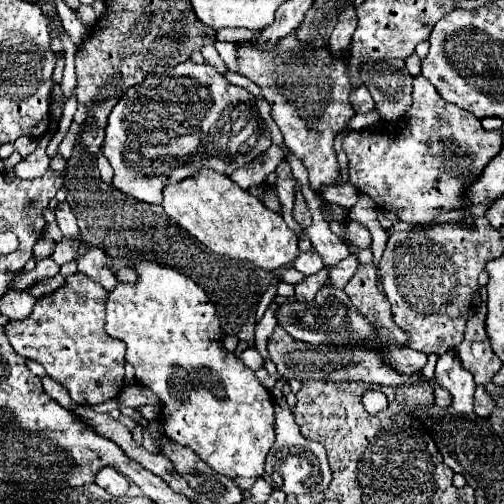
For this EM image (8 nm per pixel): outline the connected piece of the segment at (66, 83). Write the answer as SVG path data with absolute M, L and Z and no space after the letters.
M67 38L67 56L65 56L65 70L63 70L63 80L61 80L61 92L63 92L63 102L67 102L73 96L73 90L77 86L75 78L75 68L73 68L73 56L75 56L75 44L71 44L71 38Z

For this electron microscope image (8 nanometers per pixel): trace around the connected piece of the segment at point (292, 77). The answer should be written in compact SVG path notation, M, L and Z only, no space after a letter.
M295 34L283 38L275 52L259 52L259 48L239 46L241 74L253 80L271 106L271 116L283 132L287 148L303 162L309 172L309 182L315 192L321 186L333 186L341 182L341 166L333 148L335 136L355 116L349 104L349 76L347 56L343 60L331 60L325 48L311 50L295 40Z

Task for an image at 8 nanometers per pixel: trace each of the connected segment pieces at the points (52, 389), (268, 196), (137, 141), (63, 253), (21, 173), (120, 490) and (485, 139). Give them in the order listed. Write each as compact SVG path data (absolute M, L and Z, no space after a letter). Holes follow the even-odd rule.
M45 376L41 382L43 382L45 392L47 392L55 402L59 402L61 406L65 406L65 408L69 408L69 410L73 410L73 408L75 408L75 402L69 398L67 390L63 390L59 384L55 384L55 380L51 380L49 376Z
M263 184L261 186L261 202L269 208L269 210L275 210L275 212L281 212L281 204L279 204L279 198L277 198L277 190L275 190L275 186L273 184Z
M191 60L181 62L173 70L161 76L153 76L143 80L141 84L129 88L123 98L117 102L113 112L109 114L109 122L105 128L103 156L111 162L115 176L113 186L141 202L161 204L161 192L165 184L181 182L187 176L195 176L201 168L215 170L219 174L235 172L243 164L249 164L271 146L271 134L261 122L259 112L255 110L255 102L251 92L245 88L233 86L225 76L217 74L211 66L193 64ZM175 78L189 78L189 86L179 86Z
M63 238L63 240L57 244L57 248L55 248L55 252L53 252L51 258L53 258L59 266L63 266L63 264L67 264L67 262L71 262L71 260L75 258L79 246L81 246L79 242L75 242L75 246L73 246L73 244L67 242L67 238Z
M45 134L39 142L39 146L35 148L35 152L31 152L23 162L19 162L15 166L15 176L19 178L39 178L43 176L43 172L49 168L49 156L47 156L47 144L49 144L51 136Z
M107 466L103 468L99 474L97 474L97 480L95 480L97 486L101 486L103 490L107 490L111 496L119 498L119 496L125 496L127 490L129 490L129 482L123 474L119 474L115 468Z
M421 74L413 80L411 112L399 124L379 122L343 138L353 186L371 196L377 208L395 212L401 220L413 224L427 224L443 212L459 210L463 186L483 172L501 146L501 130L483 130L473 114L447 104Z

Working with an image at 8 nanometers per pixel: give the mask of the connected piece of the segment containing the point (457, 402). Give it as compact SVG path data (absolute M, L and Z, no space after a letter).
M449 350L437 360L435 368L435 382L445 388L453 398L453 408L463 414L473 412L473 392L475 382L473 376L455 360L455 352Z

